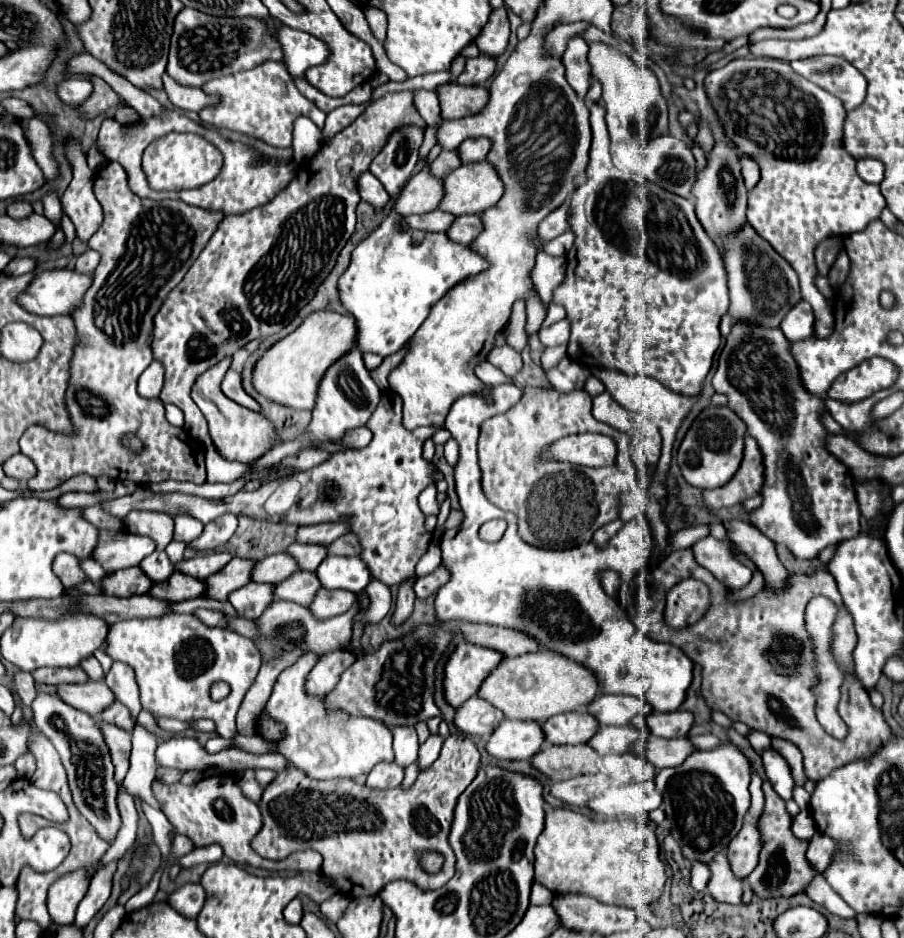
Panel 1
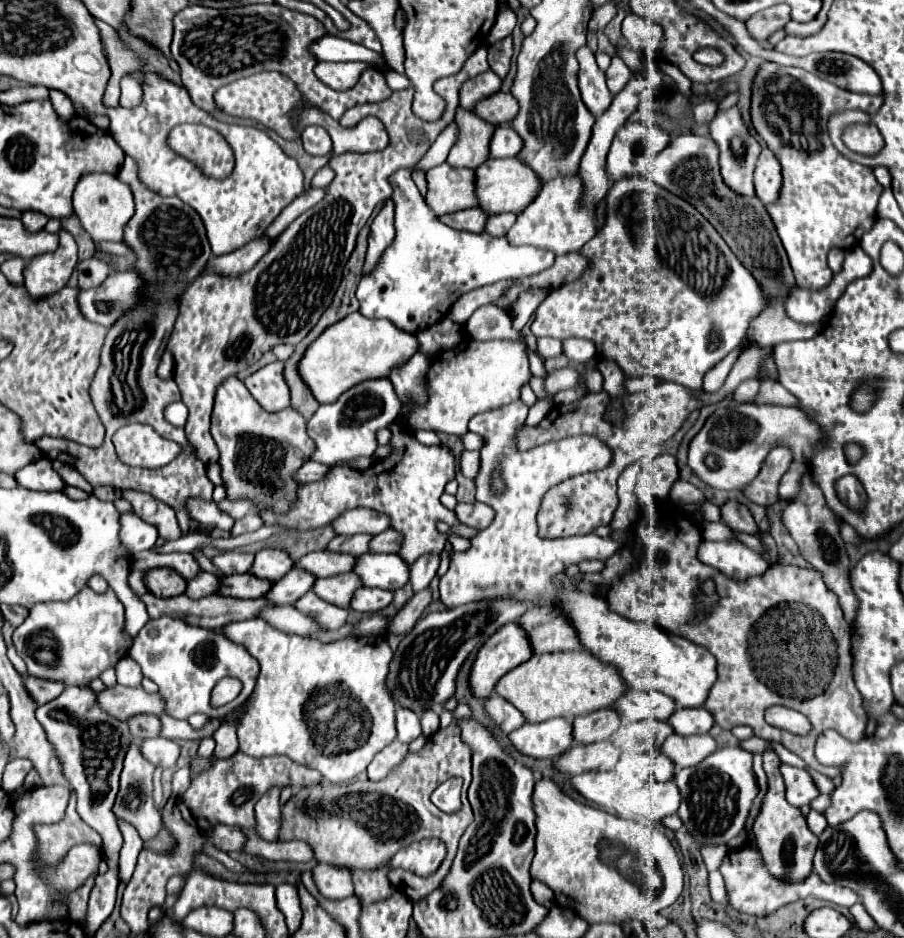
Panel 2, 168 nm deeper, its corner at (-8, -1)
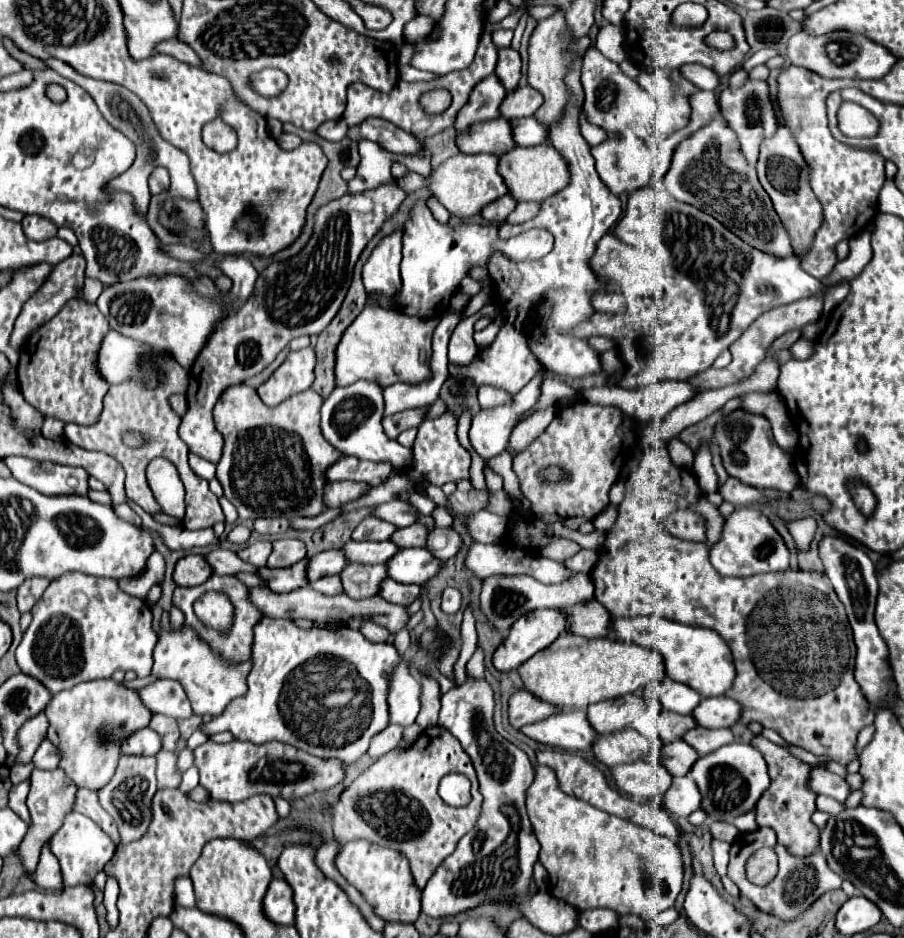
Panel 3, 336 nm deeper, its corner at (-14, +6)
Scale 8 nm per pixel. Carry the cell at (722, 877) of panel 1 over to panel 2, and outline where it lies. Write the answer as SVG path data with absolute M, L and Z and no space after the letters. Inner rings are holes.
M745 844L741 850L731 850L725 856L719 870L721 870L721 876L725 878L725 886L727 886L731 906L739 912L753 914L753 916L769 916L769 914L777 912L781 906L787 906L789 902L803 900L807 896L829 900L833 904L847 906L847 908L857 902L857 894L853 890L843 888L843 886L835 886L835 884L827 884L815 872L811 872L809 878L805 878L801 882L781 882L781 880L773 878L765 870L765 862L761 858L761 852L757 848L753 848L751 844Z

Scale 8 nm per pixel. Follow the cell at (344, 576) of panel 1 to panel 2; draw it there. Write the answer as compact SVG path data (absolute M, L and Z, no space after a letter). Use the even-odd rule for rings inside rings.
M363 554L353 570L365 586L397 590L409 582L411 566L399 554Z

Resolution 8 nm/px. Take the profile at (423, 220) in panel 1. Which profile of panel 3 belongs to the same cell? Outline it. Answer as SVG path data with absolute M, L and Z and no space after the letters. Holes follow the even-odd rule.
M503 195L503 199L497 199L481 209L481 217L485 221L503 221L513 209L515 209L515 199L509 195Z

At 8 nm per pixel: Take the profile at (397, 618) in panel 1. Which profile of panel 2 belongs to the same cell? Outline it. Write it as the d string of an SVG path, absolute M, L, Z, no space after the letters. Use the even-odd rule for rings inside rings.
M423 554L413 566L411 566L411 584L413 590L419 592L423 588L429 588L437 568L439 568L441 556L439 554Z

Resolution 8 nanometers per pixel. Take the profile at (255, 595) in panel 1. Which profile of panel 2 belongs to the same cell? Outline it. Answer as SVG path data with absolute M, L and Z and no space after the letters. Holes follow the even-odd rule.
M291 568L289 574L285 574L285 578L273 584L273 588L267 594L267 600L271 600L275 606L293 604L297 602L297 598L301 598L313 588L315 580L317 580L315 574L309 574L307 570L301 568Z

